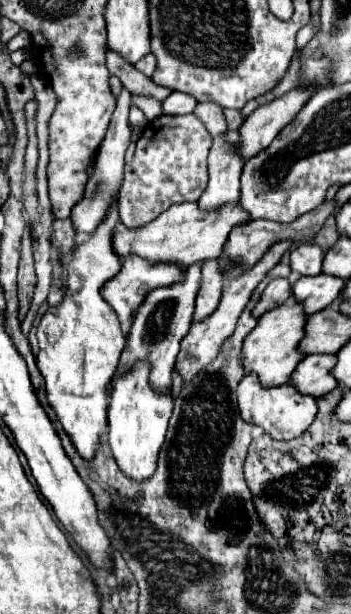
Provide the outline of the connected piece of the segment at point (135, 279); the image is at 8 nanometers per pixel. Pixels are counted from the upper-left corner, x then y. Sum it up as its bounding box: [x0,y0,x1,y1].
[102,254,186,336]

